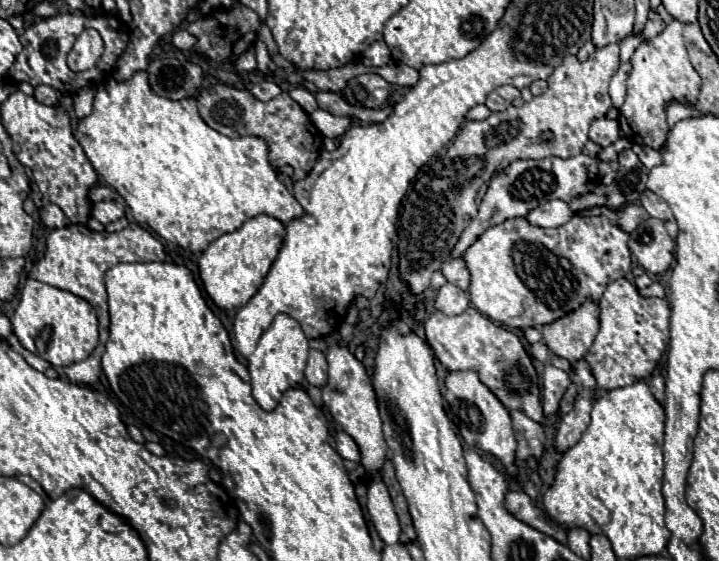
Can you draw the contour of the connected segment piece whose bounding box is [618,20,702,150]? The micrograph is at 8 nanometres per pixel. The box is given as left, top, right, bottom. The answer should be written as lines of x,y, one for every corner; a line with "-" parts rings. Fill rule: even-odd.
670,20
658,36
642,40
630,58
632,70
628,72
626,80
628,92
626,92
626,102
620,108
618,122
622,136
632,144
646,144
658,150
666,142
666,134
670,130
666,124
664,104
670,100
694,102
694,98
698,96
702,80
688,60
682,28
684,28
682,22

